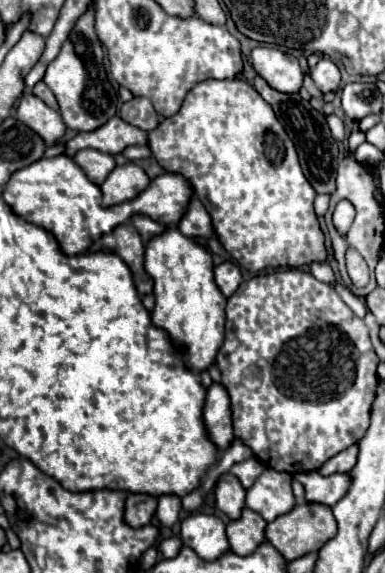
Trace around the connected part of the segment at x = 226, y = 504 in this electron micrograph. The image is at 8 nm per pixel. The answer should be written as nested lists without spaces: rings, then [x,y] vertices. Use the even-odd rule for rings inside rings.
[[[224,473],[216,485],[216,507],[230,519],[240,519],[244,509],[246,489],[232,473]]]

